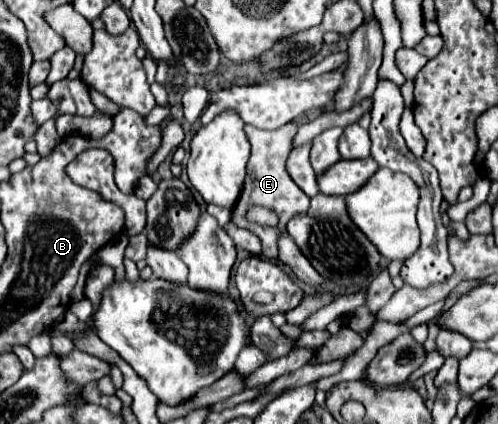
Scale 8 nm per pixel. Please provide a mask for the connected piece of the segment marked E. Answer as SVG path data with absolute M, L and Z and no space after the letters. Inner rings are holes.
M291 121L279 129L273 131L265 131L265 129L255 129L253 125L245 127L247 139L251 143L251 157L247 163L247 177L245 177L245 187L243 193L239 197L239 201L233 207L233 223L239 227L245 227L249 231L253 231L255 235L259 235L261 243L263 243L263 257L277 257L277 237L279 237L279 229L285 229L287 221L295 215L295 213L303 213L309 209L309 197L293 183L293 179L289 177L287 169L285 169L285 161L287 155L291 151L291 141L297 133L297 123ZM251 205L265 205L269 207L273 213L277 213L279 217L279 227L265 227L259 225L255 221L243 219L245 213L251 209Z

